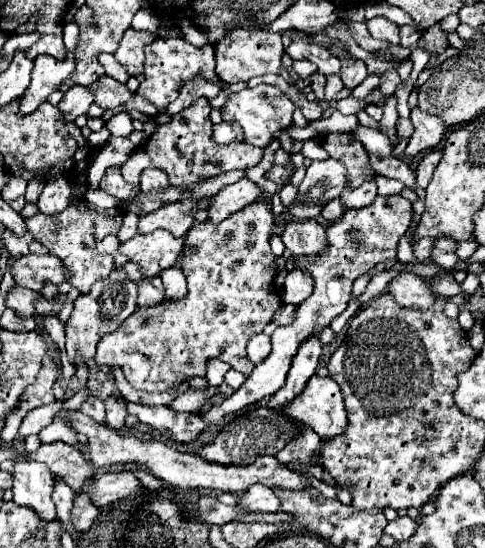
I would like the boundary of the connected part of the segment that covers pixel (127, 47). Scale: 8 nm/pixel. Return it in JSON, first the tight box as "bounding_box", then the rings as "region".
{"bounding_box":[114,27,157,75],"region":[[[129,27],[120,41],[120,47],[116,49],[114,57],[124,63],[130,75],[140,75],[144,70],[144,47],[150,45],[157,38],[156,33],[148,31],[135,31]]]}

